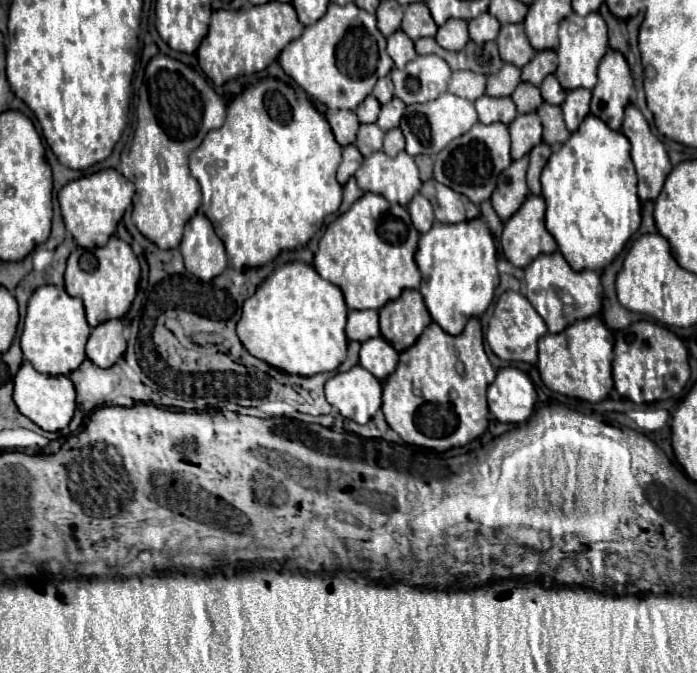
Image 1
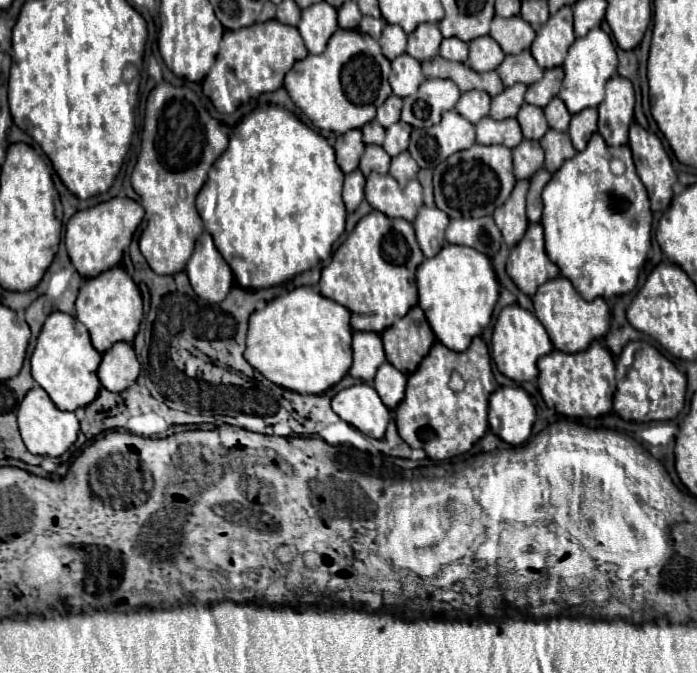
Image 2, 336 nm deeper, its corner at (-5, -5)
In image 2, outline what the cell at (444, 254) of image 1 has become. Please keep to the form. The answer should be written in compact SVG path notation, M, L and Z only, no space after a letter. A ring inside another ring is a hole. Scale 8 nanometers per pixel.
M446 244L438 256L430 260L426 258L422 266L418 266L416 280L420 308L424 310L436 340L454 352L466 350L472 338L480 336L480 332L488 326L500 294L500 285L496 282L490 260L468 246Z

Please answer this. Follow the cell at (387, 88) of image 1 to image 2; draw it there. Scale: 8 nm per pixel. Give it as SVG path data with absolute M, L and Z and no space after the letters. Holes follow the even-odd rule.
M390 96L390 98L378 108L378 116L376 116L378 124L380 124L382 128L392 126L394 122L400 120L400 110L402 110L402 100L400 100L398 96Z

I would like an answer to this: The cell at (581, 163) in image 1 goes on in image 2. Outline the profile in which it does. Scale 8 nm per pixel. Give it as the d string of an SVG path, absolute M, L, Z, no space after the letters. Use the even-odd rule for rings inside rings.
M596 132L586 150L566 160L542 192L546 254L582 298L614 298L634 290L652 240L652 212L628 146L606 146Z

